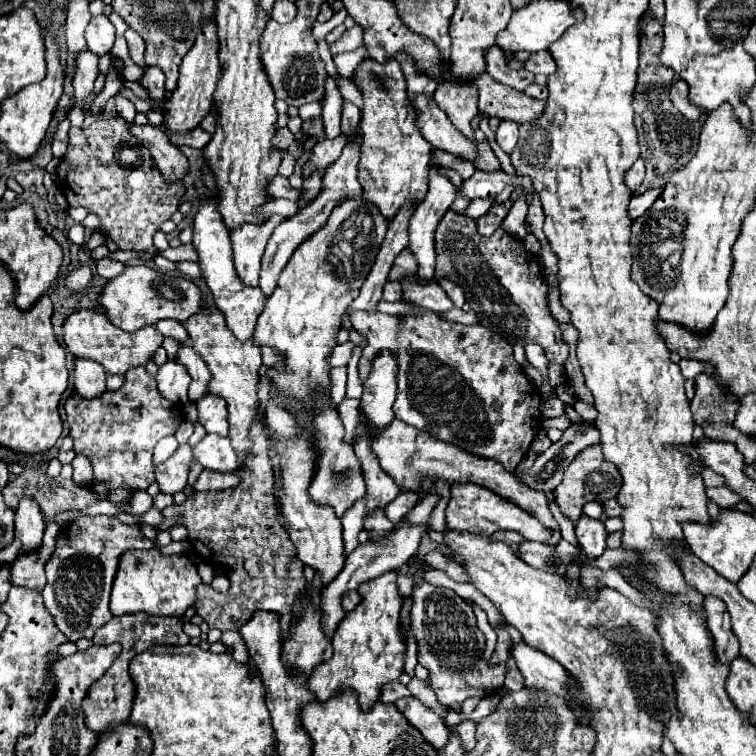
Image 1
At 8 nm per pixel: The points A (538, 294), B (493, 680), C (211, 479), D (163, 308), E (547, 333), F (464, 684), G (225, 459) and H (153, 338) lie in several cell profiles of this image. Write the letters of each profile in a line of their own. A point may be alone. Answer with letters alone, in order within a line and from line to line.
A E
B F
C
D
G
H

